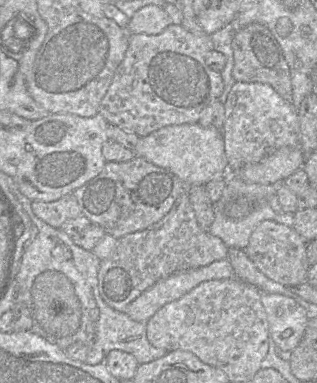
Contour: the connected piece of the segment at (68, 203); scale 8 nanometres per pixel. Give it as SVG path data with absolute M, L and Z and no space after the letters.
M73 194L51 202L33 201L32 210L39 219L56 229L61 228L68 220L82 215Z

